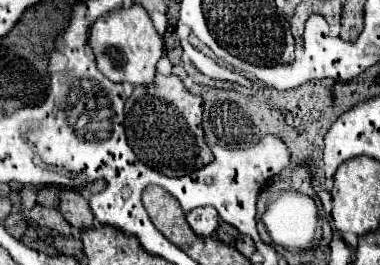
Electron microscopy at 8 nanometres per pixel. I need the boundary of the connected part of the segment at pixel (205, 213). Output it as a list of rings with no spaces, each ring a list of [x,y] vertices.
[[[198,207],[186,215],[186,221],[196,235],[208,237],[218,229],[220,217],[218,217],[218,211],[214,207]]]

